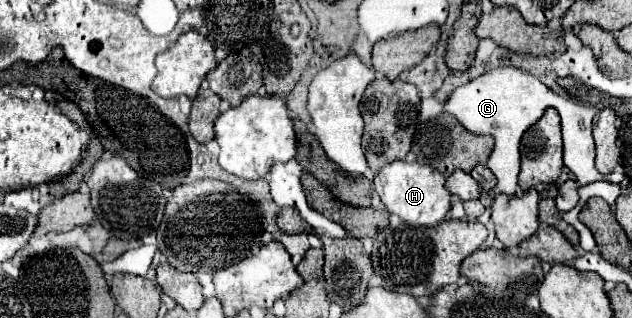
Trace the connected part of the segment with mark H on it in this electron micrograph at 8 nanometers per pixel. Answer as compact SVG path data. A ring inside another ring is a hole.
M392 161L374 177L374 191L380 195L388 213L398 215L402 221L414 227L432 227L444 221L450 211L450 193L444 187L444 175L430 165Z

